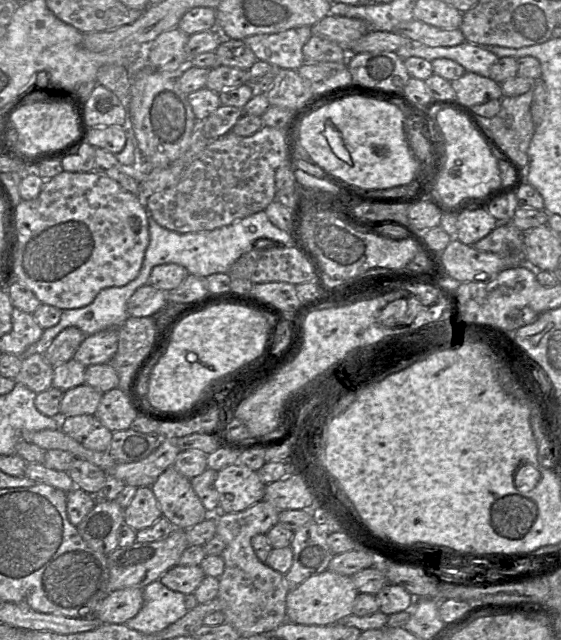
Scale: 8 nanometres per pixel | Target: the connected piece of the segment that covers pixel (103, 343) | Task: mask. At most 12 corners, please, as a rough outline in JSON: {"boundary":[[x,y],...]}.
{"boundary":[[118,328],[87,335],[73,359],[108,363],[118,349]]}

